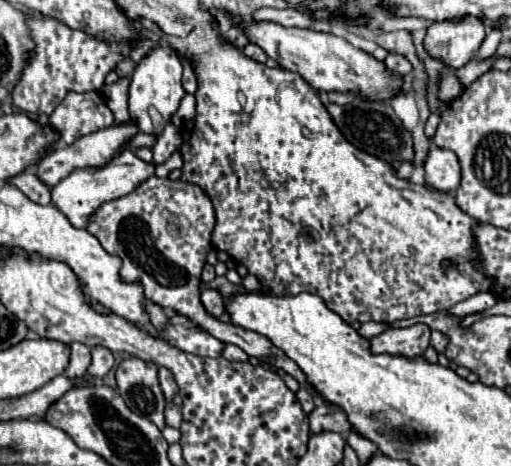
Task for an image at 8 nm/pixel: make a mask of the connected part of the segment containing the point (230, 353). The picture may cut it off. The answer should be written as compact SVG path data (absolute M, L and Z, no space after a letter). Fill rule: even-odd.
M228 344L228 346L224 348L222 356L224 356L226 360L230 360L230 362L248 362L248 360L250 360L250 356L248 356L242 348L238 348L238 346L234 346L234 344Z

